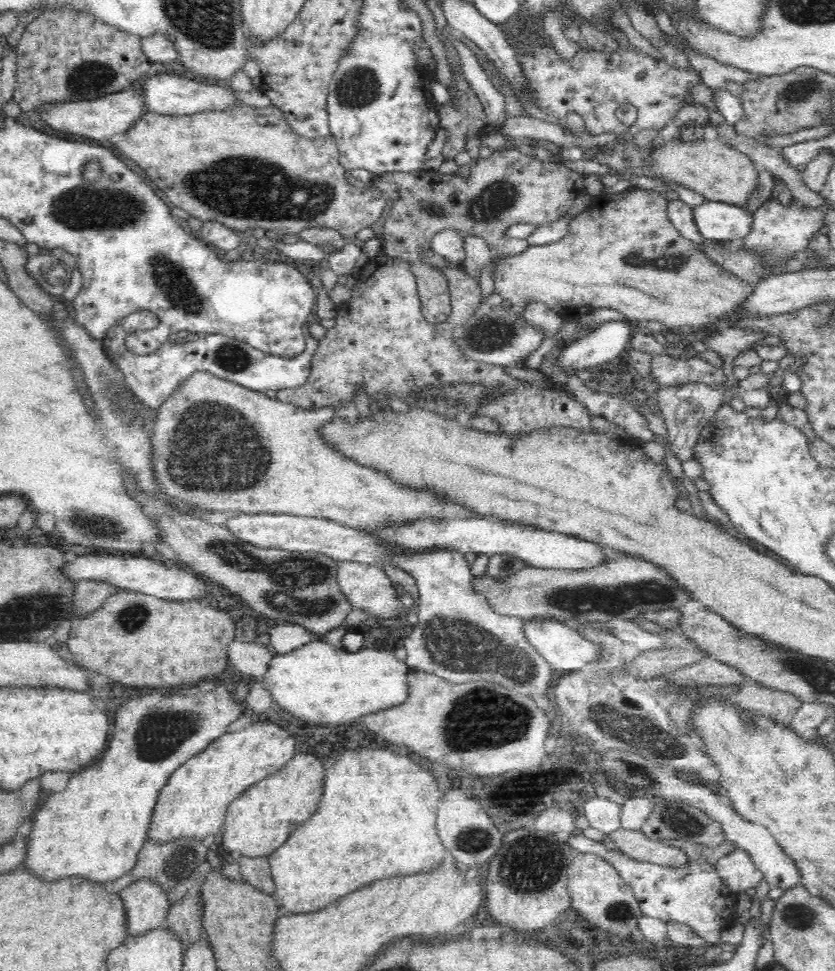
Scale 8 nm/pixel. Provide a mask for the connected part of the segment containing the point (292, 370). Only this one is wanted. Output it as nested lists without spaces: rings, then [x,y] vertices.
[[[150,310],[133,312],[124,320],[119,321],[118,324],[111,325],[102,341],[108,359],[119,366],[125,379],[124,382],[132,389],[135,397],[146,407],[156,411],[188,377],[196,372],[208,372],[221,380],[228,380],[262,394],[266,394],[270,390],[281,391],[286,388],[302,387],[309,380],[313,355],[316,354],[318,348],[318,340],[314,339],[316,318],[317,315],[314,313],[305,322],[305,348],[300,354],[293,357],[267,354],[244,341],[224,336],[222,333],[209,333],[207,337],[202,339],[193,337],[185,343],[179,344],[171,339],[162,344],[156,352],[147,355],[134,354],[124,345],[126,333],[142,328],[158,327],[159,318]]]

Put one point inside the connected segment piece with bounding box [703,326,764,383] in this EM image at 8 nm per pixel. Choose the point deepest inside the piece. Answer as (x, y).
(729, 343)

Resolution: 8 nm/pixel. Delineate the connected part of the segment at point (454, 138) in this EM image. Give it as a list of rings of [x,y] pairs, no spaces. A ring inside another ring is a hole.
[[[460,78],[454,84],[460,94],[460,100],[458,100],[460,108],[452,108],[450,104],[446,104],[440,108],[439,114],[441,126],[449,130],[451,134],[442,154],[445,161],[453,160],[465,150],[464,144],[466,144],[468,134],[482,132],[482,124],[484,124],[484,128],[490,128],[482,104],[476,97],[476,93],[470,89],[470,85],[466,84],[466,80]],[[478,118],[482,118],[482,120],[478,120]]]

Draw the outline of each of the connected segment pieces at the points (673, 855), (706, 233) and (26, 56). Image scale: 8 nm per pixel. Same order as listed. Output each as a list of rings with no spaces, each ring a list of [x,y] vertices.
[[[620,827],[606,835],[616,846],[616,850],[625,853],[636,861],[645,861],[647,864],[673,866],[679,868],[688,864],[687,855],[673,844],[666,845],[664,841],[654,841],[643,831],[630,831]]]
[[[706,201],[692,207],[694,222],[705,239],[720,243],[739,242],[750,234],[753,216],[738,205]]]
[[[57,6],[42,13],[39,18],[30,22],[24,30],[17,46],[17,83],[13,99],[26,115],[37,113],[42,105],[53,105],[59,102],[94,100],[127,89],[132,82],[142,78],[150,61],[142,52],[142,37],[120,32],[114,26],[97,22],[92,16],[78,13],[73,9]]]

